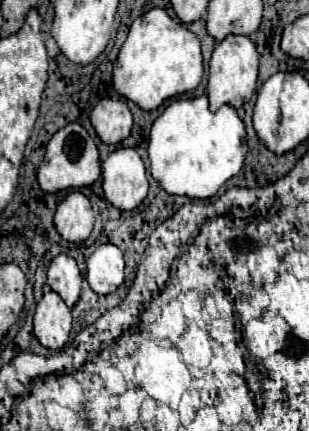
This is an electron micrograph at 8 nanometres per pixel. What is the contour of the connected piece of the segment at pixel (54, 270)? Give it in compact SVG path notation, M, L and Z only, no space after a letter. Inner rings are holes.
M56 256L50 266L48 266L48 286L66 300L68 308L74 308L74 304L80 298L80 286L82 286L82 276L80 270L70 256Z

